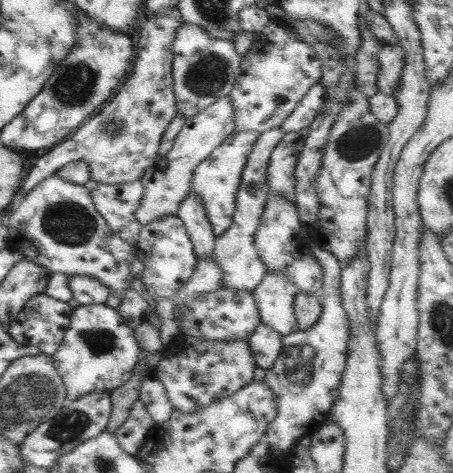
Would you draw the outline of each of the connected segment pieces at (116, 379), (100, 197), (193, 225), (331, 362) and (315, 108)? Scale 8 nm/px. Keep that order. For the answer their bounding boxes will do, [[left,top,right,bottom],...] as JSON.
[[52,304,141,400],[91,181,144,246],[174,191,217,260],[265,247,350,453],[280,82,324,133]]

